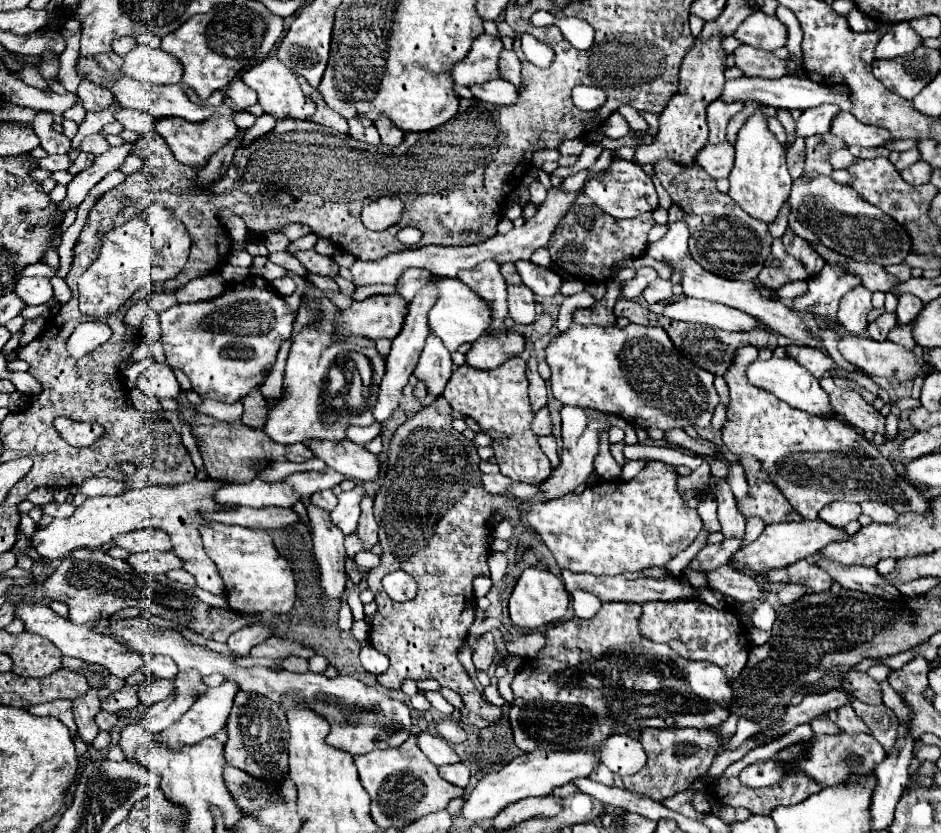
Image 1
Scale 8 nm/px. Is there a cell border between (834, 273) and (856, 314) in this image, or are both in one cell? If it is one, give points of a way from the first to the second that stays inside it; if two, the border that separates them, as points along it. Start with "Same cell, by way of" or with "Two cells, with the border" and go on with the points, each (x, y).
Two cells, with the border (836, 321), (840, 300), (848, 292), (851, 292), (852, 288), (856, 288), (856, 286), (862, 285)

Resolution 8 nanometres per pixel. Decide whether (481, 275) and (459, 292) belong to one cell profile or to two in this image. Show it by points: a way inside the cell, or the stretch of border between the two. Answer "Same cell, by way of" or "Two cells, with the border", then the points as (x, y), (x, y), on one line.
Two cells, with the border (457, 277), (458, 280), (467, 284), (478, 296), (481, 296), (484, 300), (488, 301), (488, 304), (492, 305), (492, 323), (487, 333)

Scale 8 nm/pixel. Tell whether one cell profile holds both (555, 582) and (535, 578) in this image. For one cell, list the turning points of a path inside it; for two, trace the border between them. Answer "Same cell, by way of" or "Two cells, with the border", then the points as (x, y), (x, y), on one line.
Same cell, by way of (545, 578)

